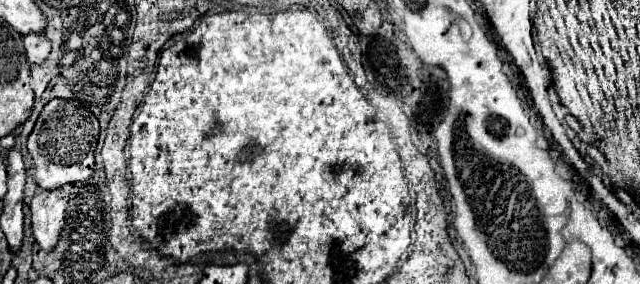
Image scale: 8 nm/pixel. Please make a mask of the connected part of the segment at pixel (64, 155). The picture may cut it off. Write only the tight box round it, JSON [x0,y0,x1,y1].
[28,100,98,190]

